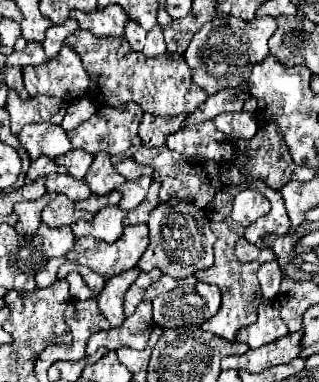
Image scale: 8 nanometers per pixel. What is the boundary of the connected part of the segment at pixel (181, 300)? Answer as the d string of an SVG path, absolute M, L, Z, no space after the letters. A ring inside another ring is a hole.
M210 283L182 285L154 303L154 323L158 327L200 327L220 307L220 289Z

